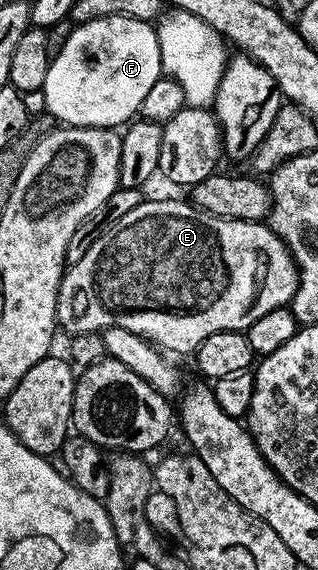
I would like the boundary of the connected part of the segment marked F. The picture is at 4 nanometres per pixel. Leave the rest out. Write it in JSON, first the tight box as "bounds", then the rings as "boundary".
{"bounds":[41,16,163,130],"boundary":[[[128,16],[97,18],[70,30],[72,32],[68,34],[67,41],[60,48],[58,45],[57,51],[51,57],[49,74],[45,74],[41,91],[46,111],[56,121],[77,128],[115,130],[126,125],[138,113],[141,102],[145,102],[145,94],[149,94],[153,82],[161,78],[163,67],[158,31],[148,21]]]}

